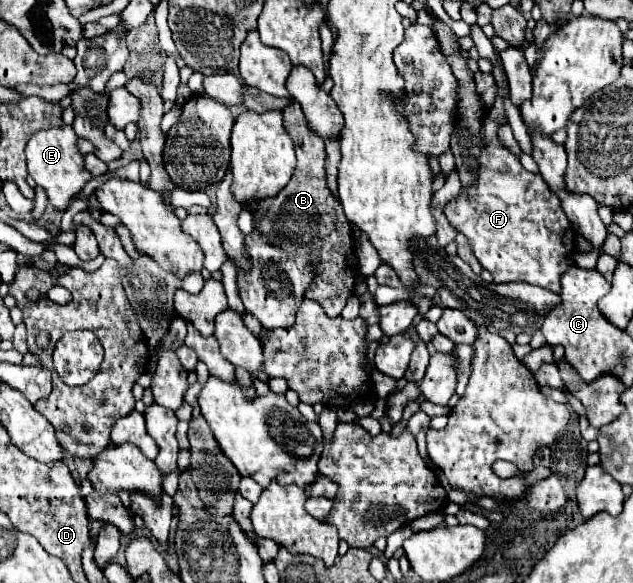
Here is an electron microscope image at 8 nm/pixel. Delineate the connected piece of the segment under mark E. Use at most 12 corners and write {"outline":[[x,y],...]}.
{"outline":[[70,126],[34,134],[28,174],[56,210],[92,174]]}

